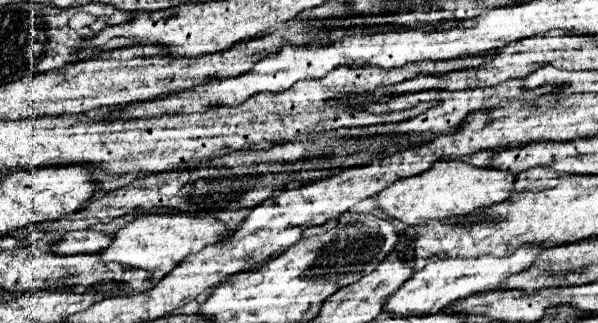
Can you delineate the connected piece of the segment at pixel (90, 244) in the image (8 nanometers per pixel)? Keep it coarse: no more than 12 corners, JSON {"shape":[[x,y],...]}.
{"shape":[[94,230],[62,234],[54,254],[96,254],[110,246],[112,236]]}

